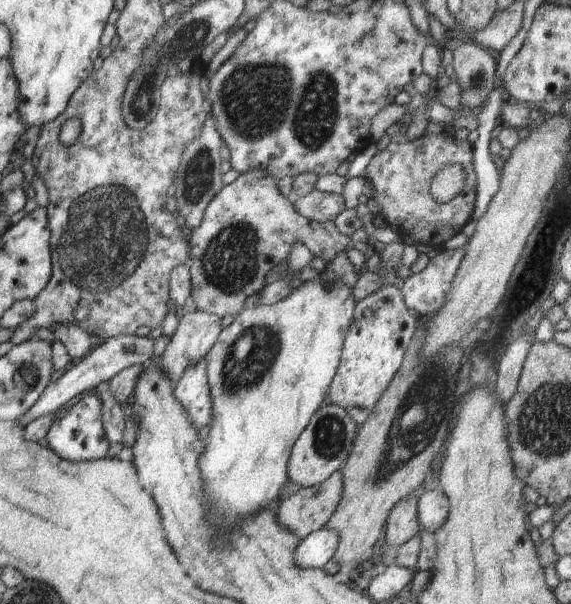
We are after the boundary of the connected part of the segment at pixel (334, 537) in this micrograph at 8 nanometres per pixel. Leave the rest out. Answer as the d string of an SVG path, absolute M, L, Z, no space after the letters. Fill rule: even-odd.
M322 528L299 541L294 552L294 564L302 570L320 568L334 556L338 546L338 534L330 528Z

